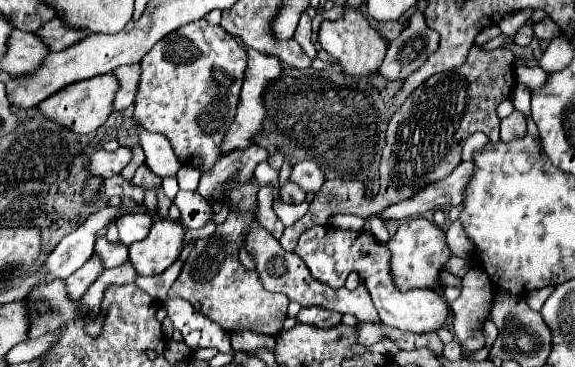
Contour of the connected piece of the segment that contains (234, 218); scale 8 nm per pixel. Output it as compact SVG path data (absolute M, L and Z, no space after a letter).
M230 211L222 225L216 225L216 231L206 239L196 239L194 249L190 251L184 267L170 287L170 297L182 297L192 307L218 323L226 331L250 329L262 335L278 335L288 311L288 297L280 293L270 293L262 287L258 271L248 271L240 259L238 251L244 245L246 235L250 233L252 217L246 213Z

